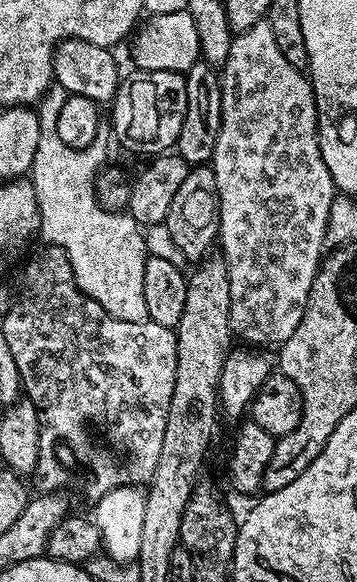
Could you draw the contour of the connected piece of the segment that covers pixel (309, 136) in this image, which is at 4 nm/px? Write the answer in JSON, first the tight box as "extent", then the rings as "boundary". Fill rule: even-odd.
{"extent":[213,22,337,345],"boundary":[[[267,22],[253,25],[253,29],[248,31],[238,32],[231,40],[231,48],[229,49],[229,57],[221,64],[221,129],[217,133],[217,145],[215,146],[215,153],[213,156],[213,166],[215,169],[215,176],[217,177],[217,193],[219,194],[219,237],[218,242],[223,243],[221,254],[223,259],[227,262],[229,269],[229,317],[231,318],[231,330],[236,336],[239,335],[244,344],[247,345],[267,345],[263,343],[275,343],[274,345],[281,345],[289,337],[293,337],[293,329],[297,329],[297,325],[301,325],[301,317],[305,313],[305,305],[307,304],[307,294],[313,285],[315,275],[319,272],[321,260],[324,258],[325,244],[327,243],[327,222],[329,221],[329,209],[331,203],[335,200],[337,188],[333,177],[329,173],[329,169],[325,165],[325,161],[321,157],[321,149],[319,148],[319,114],[315,111],[315,95],[311,91],[310,78],[304,72],[298,71],[293,65],[289,65],[289,61],[285,61],[285,56],[281,53],[281,48],[278,47],[277,41],[273,38],[273,29],[269,29]]]}

